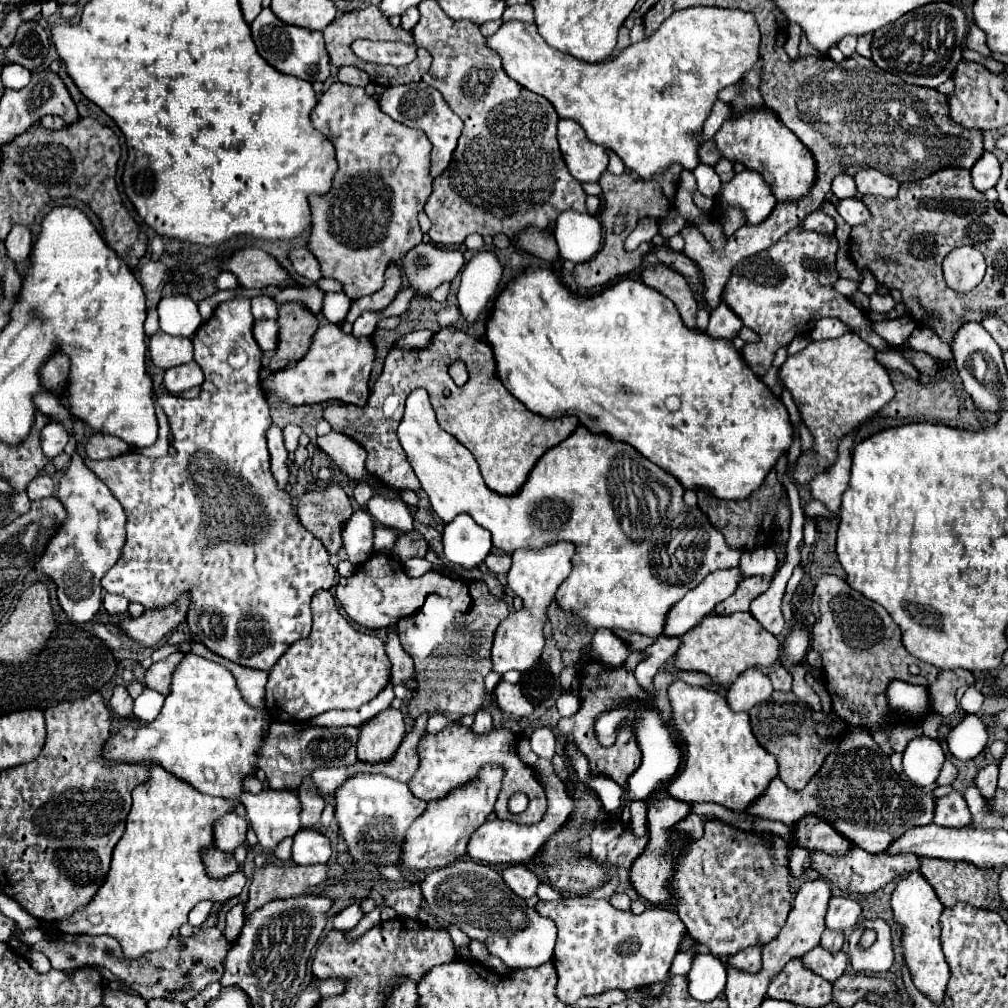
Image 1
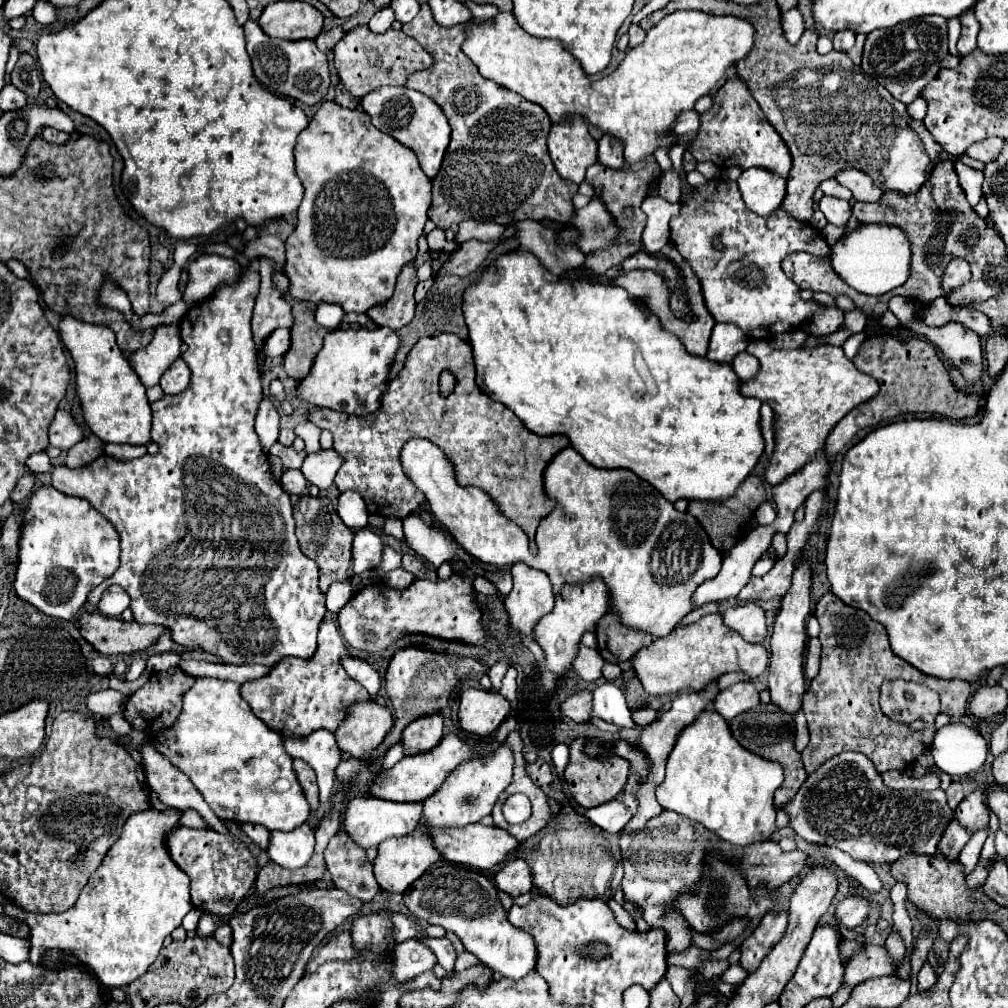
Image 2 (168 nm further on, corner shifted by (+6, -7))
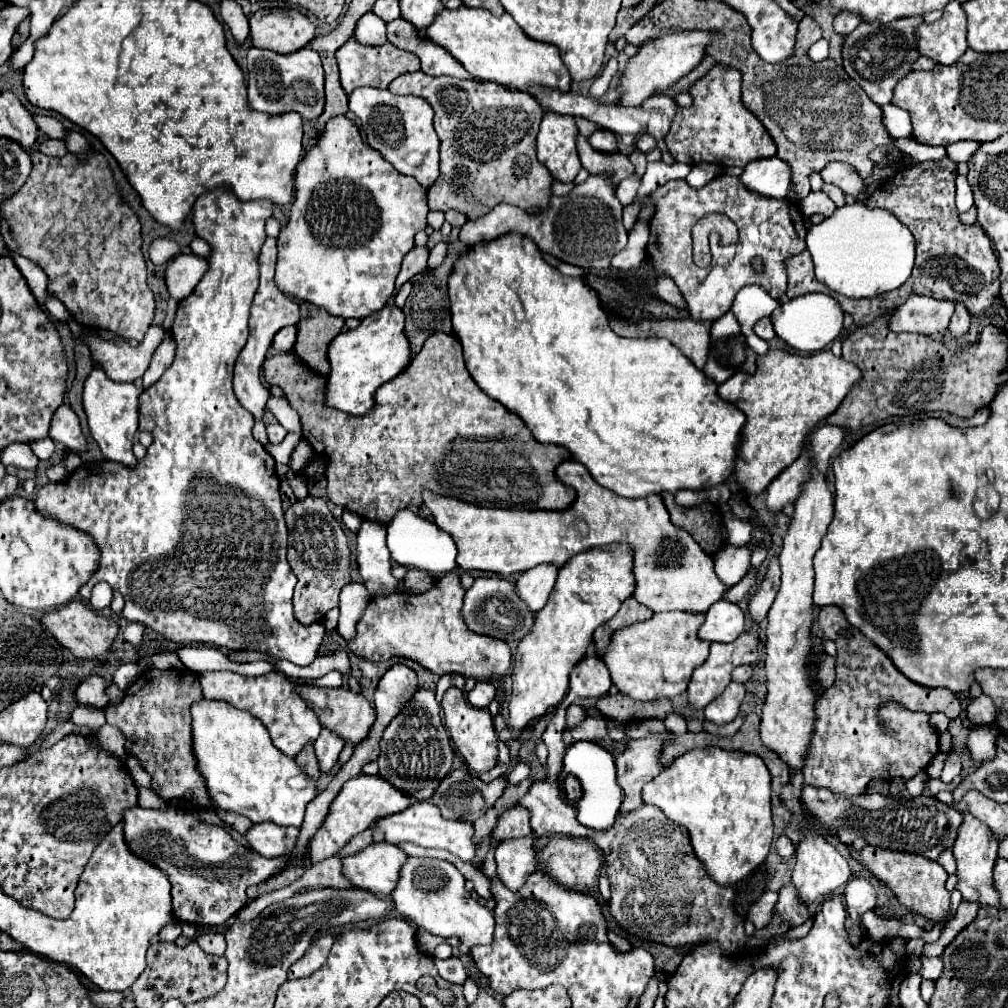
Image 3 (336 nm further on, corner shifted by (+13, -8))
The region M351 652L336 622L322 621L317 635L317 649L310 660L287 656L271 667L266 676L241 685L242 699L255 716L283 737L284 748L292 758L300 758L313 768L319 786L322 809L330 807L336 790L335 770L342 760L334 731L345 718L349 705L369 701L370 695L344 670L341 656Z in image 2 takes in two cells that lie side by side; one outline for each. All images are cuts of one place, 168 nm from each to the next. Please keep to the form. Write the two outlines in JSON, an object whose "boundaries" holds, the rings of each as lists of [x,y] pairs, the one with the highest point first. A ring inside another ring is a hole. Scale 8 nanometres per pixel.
{"boundaries":[[[[322,621],[317,635],[317,649],[310,660],[287,656],[271,667],[266,676],[241,685],[242,699],[255,716],[282,737],[304,739],[316,730],[333,732],[345,718],[349,705],[369,701],[370,695],[344,670],[341,656],[351,652],[336,622]]],[[[316,730],[304,739],[283,737],[284,748],[292,758],[300,758],[313,768],[319,786],[319,802],[322,809],[330,807],[336,790],[335,770],[342,760],[335,734],[328,730]]]]}

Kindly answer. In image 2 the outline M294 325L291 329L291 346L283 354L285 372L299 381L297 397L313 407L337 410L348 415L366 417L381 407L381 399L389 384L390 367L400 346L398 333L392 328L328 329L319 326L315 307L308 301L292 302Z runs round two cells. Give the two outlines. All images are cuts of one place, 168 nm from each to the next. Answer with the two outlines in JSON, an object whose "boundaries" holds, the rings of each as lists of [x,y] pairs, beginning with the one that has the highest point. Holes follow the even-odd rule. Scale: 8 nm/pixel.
{"boundaries":[[[[308,301],[292,302],[294,325],[291,329],[291,346],[283,354],[285,372],[294,380],[301,381],[312,371],[315,358],[323,348],[323,340],[333,329],[319,326],[315,307]]],[[[392,328],[333,329],[323,340],[323,348],[315,358],[312,371],[297,383],[296,393],[313,407],[337,410],[348,415],[366,417],[381,407],[381,399],[389,384],[390,367],[396,359],[400,339]]]]}

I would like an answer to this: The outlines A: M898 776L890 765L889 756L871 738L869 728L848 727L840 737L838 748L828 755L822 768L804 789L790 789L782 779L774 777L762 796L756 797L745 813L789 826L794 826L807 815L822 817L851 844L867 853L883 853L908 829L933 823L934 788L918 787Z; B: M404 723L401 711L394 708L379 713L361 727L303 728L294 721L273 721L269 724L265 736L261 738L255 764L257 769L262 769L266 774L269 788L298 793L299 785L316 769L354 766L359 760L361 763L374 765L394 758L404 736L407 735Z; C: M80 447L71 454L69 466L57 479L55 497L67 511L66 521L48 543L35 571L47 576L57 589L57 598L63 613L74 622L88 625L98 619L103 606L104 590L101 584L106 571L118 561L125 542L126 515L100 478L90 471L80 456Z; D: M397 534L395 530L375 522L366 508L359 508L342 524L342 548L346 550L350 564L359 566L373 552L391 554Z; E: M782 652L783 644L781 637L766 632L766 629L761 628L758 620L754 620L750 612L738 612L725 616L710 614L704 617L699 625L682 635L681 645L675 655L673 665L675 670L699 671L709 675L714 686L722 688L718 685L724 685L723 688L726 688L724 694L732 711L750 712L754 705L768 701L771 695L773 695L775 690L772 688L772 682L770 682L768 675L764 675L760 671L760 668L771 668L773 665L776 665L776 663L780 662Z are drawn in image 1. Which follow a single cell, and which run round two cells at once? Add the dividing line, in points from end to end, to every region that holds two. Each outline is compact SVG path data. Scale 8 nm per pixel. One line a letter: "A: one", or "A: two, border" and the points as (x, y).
A: one
B: two, border (360, 727), (356, 744), (358, 760)
C: one
D: two, border (375, 522), (372, 526), (372, 547), (375, 551)
E: two, border (759, 668), (746, 668), (725, 687)

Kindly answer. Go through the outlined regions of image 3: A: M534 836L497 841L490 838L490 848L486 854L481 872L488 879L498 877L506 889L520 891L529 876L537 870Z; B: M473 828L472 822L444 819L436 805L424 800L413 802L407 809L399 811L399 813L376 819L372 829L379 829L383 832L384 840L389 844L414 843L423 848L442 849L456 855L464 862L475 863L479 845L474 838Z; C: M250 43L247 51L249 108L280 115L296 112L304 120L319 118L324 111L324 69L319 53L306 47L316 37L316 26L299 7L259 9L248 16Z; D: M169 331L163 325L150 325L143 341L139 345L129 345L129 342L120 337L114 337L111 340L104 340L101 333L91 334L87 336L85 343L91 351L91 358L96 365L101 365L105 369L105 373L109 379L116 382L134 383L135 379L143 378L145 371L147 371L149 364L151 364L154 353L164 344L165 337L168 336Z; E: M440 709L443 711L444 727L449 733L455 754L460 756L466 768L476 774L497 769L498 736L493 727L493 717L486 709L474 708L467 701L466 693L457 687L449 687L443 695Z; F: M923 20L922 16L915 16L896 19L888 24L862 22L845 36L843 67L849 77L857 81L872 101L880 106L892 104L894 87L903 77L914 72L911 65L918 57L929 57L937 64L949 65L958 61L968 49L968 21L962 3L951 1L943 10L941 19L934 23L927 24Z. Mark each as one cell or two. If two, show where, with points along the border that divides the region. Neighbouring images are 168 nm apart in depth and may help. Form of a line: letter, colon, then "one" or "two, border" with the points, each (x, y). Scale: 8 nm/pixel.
A: two, border (500, 841), (495, 847), (493, 854), (496, 876)
B: one
C: two, border (250, 46), (282, 53), (292, 52), (305, 46)
D: one
E: one
F: two, border (923, 21), (915, 33), (921, 55)

